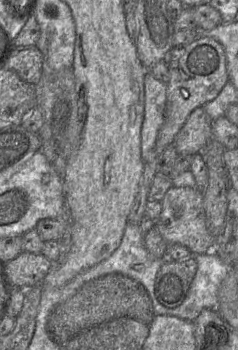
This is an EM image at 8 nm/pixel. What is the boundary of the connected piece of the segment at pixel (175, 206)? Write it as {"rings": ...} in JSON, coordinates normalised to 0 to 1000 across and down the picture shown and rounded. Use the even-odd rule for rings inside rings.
{"rings":[[[723,531],[689,557],[681,603],[651,646],[706,697],[786,706],[811,729],[908,709],[908,686],[874,660],[857,597],[857,551],[832,537]]]}

